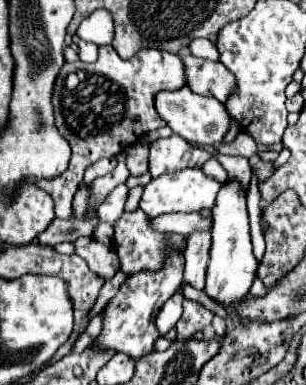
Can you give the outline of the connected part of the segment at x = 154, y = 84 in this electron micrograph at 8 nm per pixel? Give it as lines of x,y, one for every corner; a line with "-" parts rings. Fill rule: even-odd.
100,46
98,48
98,60
94,64
84,64
84,62
66,62
58,74
56,86
54,86
54,108
56,108
56,126
64,138
68,138
72,146
72,158
68,168
62,172
62,176
52,178
52,180
38,180
36,184
46,190
54,202
56,202
56,216
58,218
70,218
72,216
72,198
76,194
76,188
80,186
84,178
84,170
94,164
100,158
112,158
120,150
128,148
134,144
138,138
144,134
158,130
164,124
160,114
154,108
154,96
160,90
174,90
186,86
186,72
184,72
184,62
180,56
164,52
164,50
154,50
146,48
140,50
136,56
130,60
122,60
112,46

